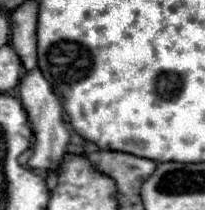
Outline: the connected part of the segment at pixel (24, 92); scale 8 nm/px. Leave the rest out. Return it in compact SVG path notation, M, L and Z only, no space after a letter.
M39 69L29 71L19 85L19 93L21 93L21 101L23 107L29 115L29 123L33 125L33 133L35 133L35 145L33 145L33 155L29 159L29 167L33 169L41 169L41 171L59 171L61 163L63 163L63 155L67 151L67 143L69 143L69 133L63 125L63 109L61 103L57 99L57 95L53 93L51 85L47 83L47 79L41 75Z

